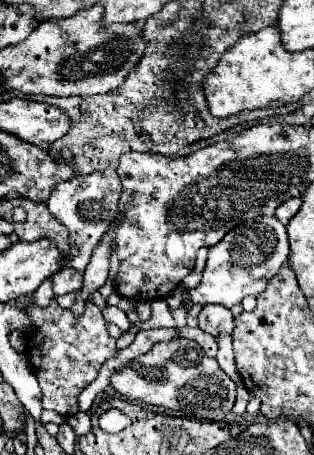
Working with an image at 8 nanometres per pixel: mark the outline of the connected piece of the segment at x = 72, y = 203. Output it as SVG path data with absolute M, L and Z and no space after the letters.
M114 169L96 171L90 175L78 175L70 181L58 183L52 189L50 199L48 199L48 211L70 229L70 241L74 245L72 267L76 271L86 269L92 249L100 243L102 235L108 231L112 219L116 217L120 195L122 195L122 185L120 185L120 177Z

